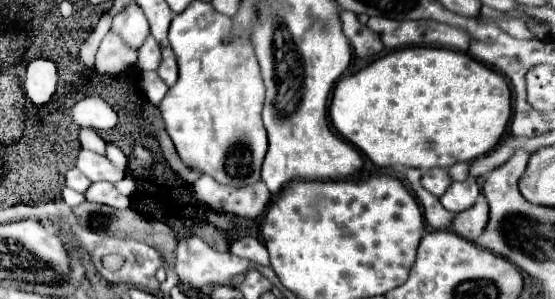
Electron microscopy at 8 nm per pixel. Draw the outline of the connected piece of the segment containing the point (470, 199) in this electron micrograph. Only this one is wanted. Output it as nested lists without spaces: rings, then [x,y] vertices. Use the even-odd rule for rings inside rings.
[[[468,177],[466,181],[452,183],[448,187],[448,191],[440,197],[440,203],[444,205],[444,209],[454,211],[454,213],[460,213],[460,211],[470,209],[476,203],[478,193],[480,193],[480,189],[476,185],[476,179]]]

